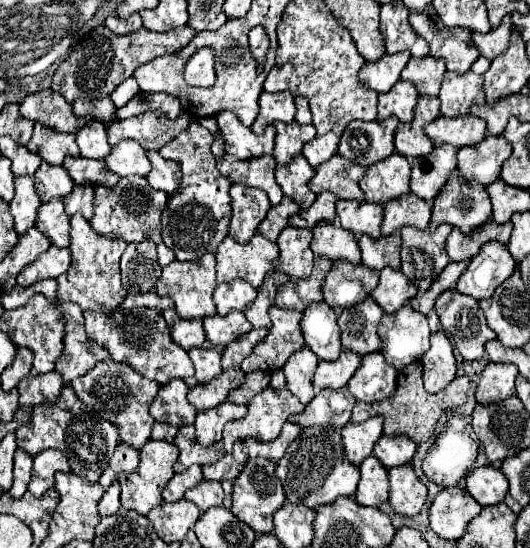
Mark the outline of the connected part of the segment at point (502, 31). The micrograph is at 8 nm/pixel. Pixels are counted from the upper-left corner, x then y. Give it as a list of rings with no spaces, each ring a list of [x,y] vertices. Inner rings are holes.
[[[505,16],[501,20],[499,28],[493,28],[487,34],[473,32],[473,44],[477,46],[477,50],[481,52],[483,58],[495,60],[503,50],[507,50],[509,34],[511,34],[511,16]]]

